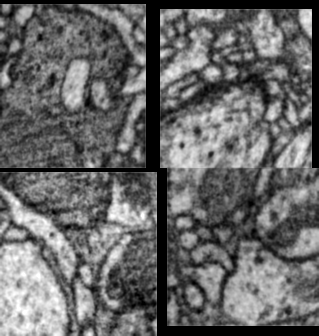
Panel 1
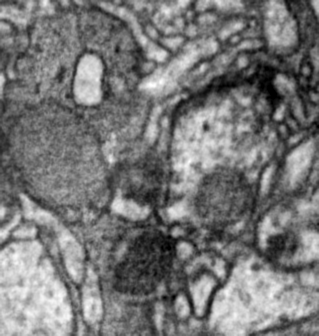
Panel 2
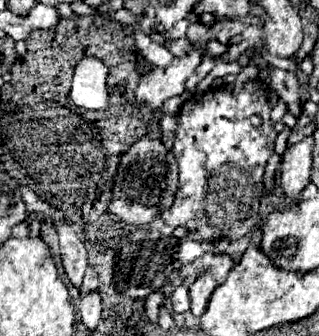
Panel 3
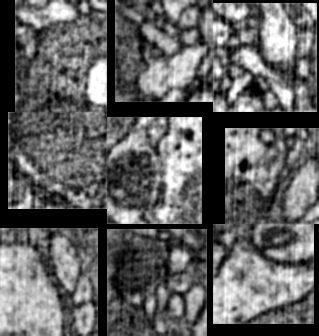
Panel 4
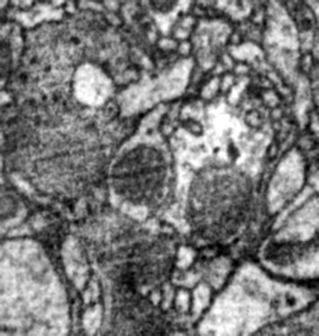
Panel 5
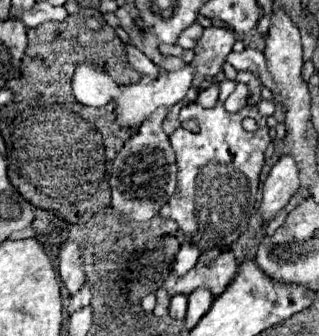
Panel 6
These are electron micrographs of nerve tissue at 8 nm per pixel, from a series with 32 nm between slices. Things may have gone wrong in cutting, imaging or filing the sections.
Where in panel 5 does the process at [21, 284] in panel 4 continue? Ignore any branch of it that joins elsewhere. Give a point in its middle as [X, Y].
[16, 319]

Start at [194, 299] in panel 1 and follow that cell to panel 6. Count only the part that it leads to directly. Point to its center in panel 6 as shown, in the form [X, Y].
[178, 308]

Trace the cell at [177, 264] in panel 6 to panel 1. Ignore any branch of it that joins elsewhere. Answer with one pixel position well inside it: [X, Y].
[189, 239]

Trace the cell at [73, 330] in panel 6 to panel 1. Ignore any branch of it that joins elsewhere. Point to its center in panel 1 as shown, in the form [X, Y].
[85, 299]

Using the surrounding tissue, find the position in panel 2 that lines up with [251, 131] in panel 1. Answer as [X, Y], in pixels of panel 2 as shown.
[260, 130]

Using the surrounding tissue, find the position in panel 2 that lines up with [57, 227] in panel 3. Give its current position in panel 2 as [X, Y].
[56, 229]

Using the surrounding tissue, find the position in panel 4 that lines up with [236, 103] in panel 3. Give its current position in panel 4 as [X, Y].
[234, 106]

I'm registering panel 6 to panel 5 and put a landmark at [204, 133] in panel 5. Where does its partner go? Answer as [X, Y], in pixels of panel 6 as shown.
[203, 134]

